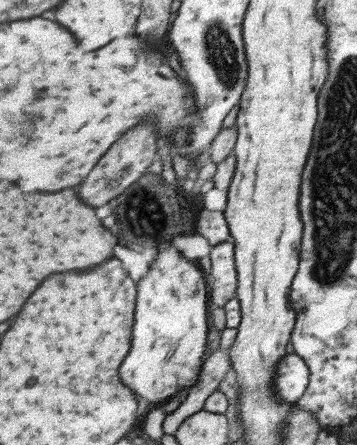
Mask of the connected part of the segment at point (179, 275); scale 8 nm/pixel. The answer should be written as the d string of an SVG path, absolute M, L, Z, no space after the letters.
M170 242L158 243L158 255L154 264L148 268L148 274L138 282L138 300L132 332L132 348L120 366L120 380L132 388L132 392L145 398L152 407L166 403L182 390L194 388L198 383L198 374L203 367L208 344L209 304L206 282L197 262L190 262L172 246Z

